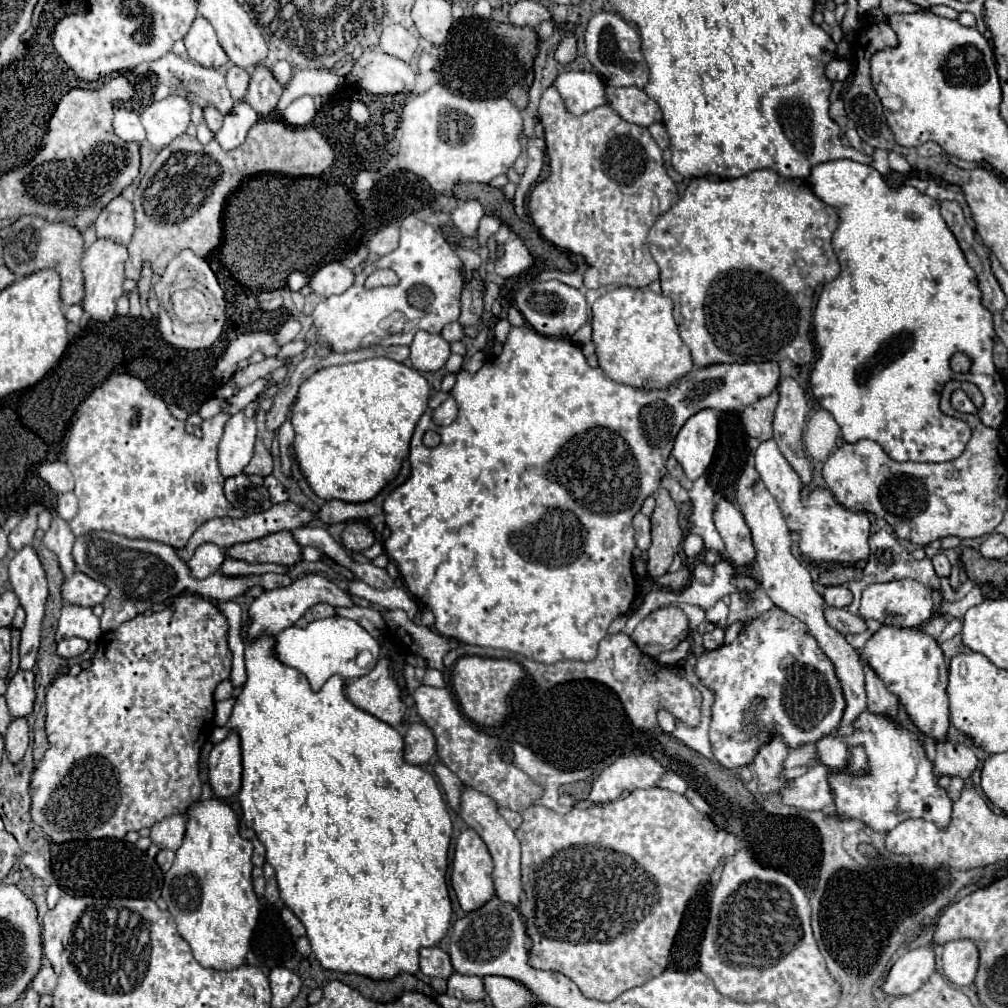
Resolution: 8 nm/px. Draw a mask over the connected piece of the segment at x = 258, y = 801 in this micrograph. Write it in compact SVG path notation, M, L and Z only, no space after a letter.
M250 619L244 621L242 625L242 641L244 641L244 659L246 659L246 673L248 679L236 697L232 715L228 723L220 729L212 731L212 743L224 741L230 733L236 733L240 737L240 747L242 747L242 789L238 793L240 809L246 827L256 831L256 837L262 841L266 847L266 861L274 867L276 871L276 881L280 889L280 897L286 903L288 909L294 911L294 915L302 921L306 927L306 935L310 939L312 951L316 959L320 961L322 967L332 969L332 971L342 971L342 973L358 973L370 979L390 979L398 975L400 971L406 973L418 973L418 949L422 947L434 947L440 943L440 939L448 933L450 929L450 917L452 917L452 907L450 907L450 897L448 897L448 887L446 887L446 857L448 857L448 847L450 847L450 835L452 835L452 821L448 815L448 809L444 805L444 799L436 787L434 777L424 771L418 765L410 765L404 761L404 739L402 735L386 725L384 721L376 719L374 715L354 707L346 693L344 693L344 677L332 675L324 687L314 693L308 685L308 679L294 667L284 665L276 657L276 635L262 633L254 639L248 637L248 627Z

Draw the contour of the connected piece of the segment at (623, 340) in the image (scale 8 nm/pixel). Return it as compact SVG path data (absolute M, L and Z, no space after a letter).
M618 287L592 303L592 329L598 365L612 381L642 391L668 389L694 367L690 349L680 339L674 323L672 301L664 295Z

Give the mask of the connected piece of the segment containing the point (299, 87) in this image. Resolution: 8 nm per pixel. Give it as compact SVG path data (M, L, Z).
M306 69L306 71L300 71L292 77L290 81L290 87L284 91L284 95L280 97L278 105L276 105L276 115L282 115L284 109L298 97L302 95L324 95L324 97L330 97L334 93L338 93L344 85L344 79L338 77L336 73L328 71L328 69Z

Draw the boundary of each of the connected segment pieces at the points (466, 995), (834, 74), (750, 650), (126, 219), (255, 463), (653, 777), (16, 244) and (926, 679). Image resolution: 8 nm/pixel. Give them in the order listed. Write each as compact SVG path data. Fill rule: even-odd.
M452 973L448 979L448 989L446 995L462 999L462 1001L482 1001L486 997L484 983L476 975L462 975L462 973Z
M834 59L826 65L826 77L830 81L844 81L846 79L846 61Z
M772 607L758 619L750 621L732 645L722 645L714 651L706 651L698 659L696 675L716 693L716 701L712 705L710 745L714 759L726 769L740 769L742 765L750 765L758 745L766 743L772 733L780 733L788 747L816 743L820 737L830 735L840 727L846 709L834 663L818 647L806 625L778 607Z
M124 195L114 197L96 219L98 237L114 237L114 241L128 245L134 235L134 207Z
M256 441L256 451L254 451L254 457L252 457L250 465L246 467L246 473L248 475L262 475L262 477L272 473L272 455L264 447L262 441Z
M626 755L606 767L592 785L592 803L608 803L624 791L652 789L666 769L650 755Z
M24 215L14 221L4 237L4 261L8 269L16 275L30 275L38 269L50 267L56 269L62 277L62 301L64 305L76 305L84 299L84 277L80 269L80 261L84 255L84 239L82 233L66 223L50 223L38 215Z
M882 625L868 639L866 647L862 649L862 657L884 681L884 685L894 695L898 695L914 725L922 733L934 737L936 741L942 741L942 737L946 737L948 733L950 721L948 721L948 695L946 695L948 667L940 645L920 629Z

